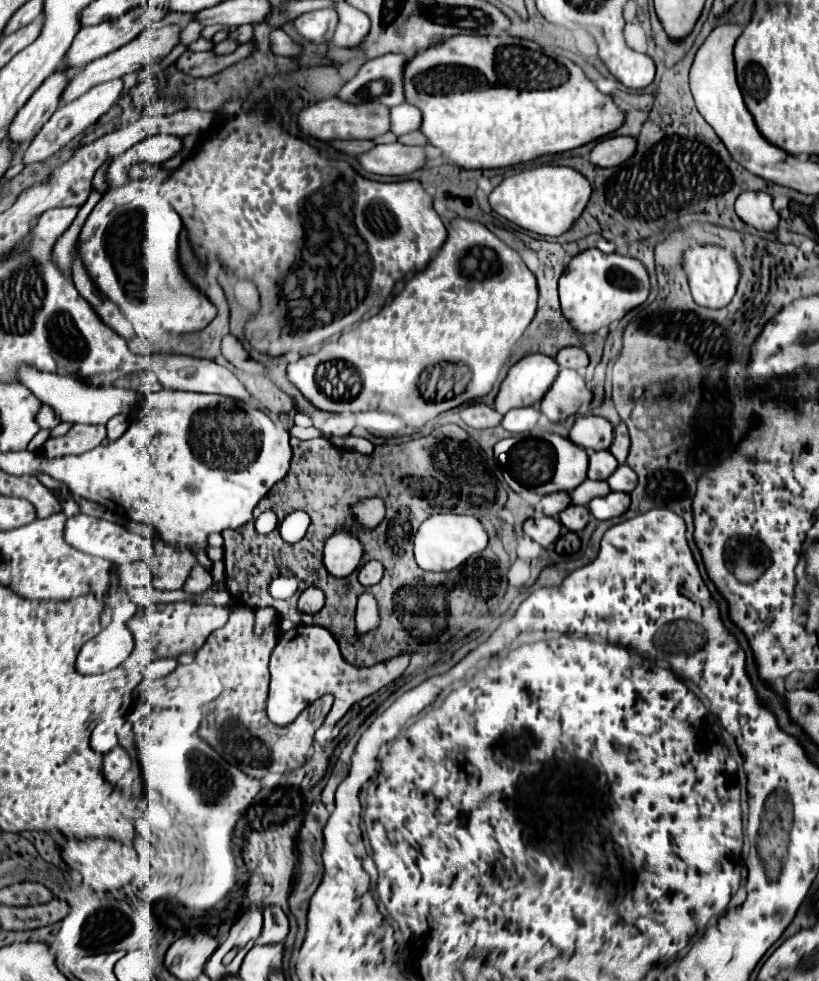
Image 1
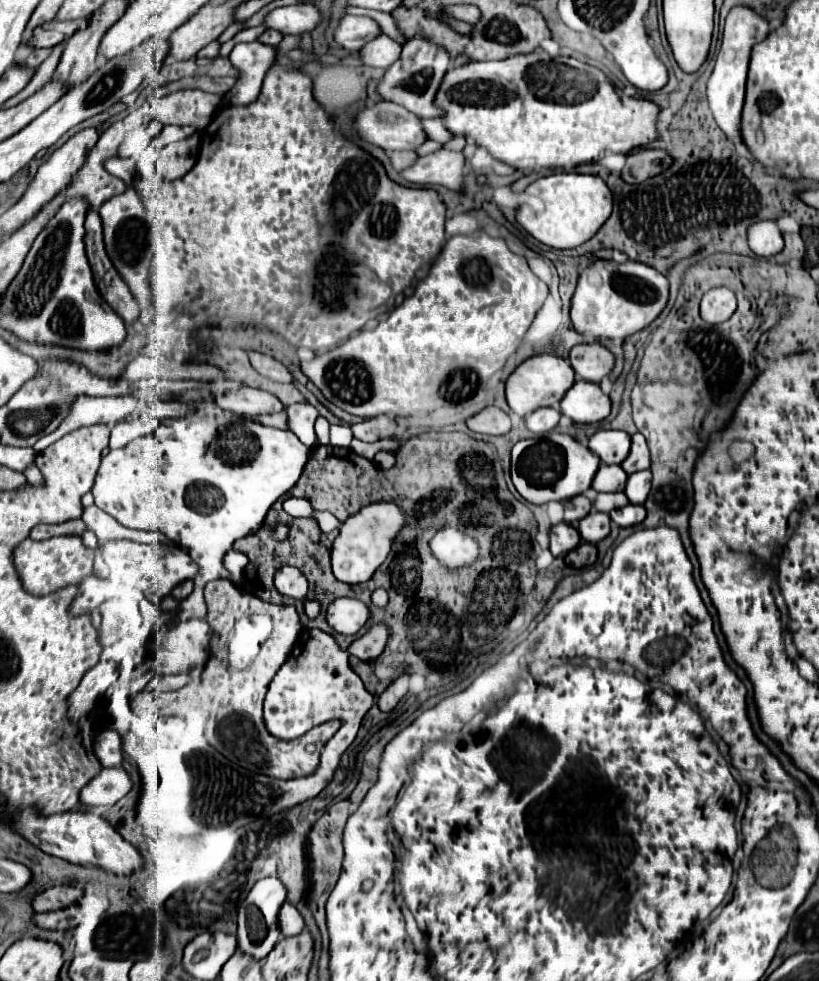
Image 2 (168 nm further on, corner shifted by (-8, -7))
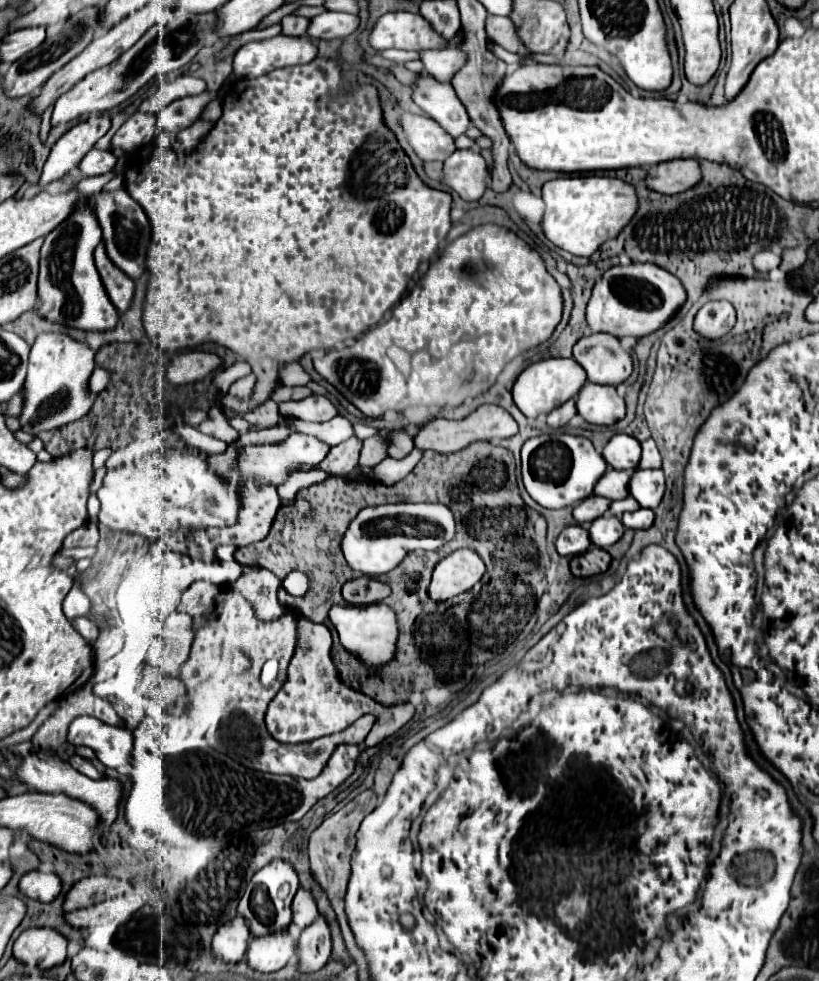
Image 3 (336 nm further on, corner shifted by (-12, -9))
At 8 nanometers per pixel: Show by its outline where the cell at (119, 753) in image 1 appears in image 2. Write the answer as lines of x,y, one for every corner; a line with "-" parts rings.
102,769
80,793
84,807
112,807
132,787
130,775
124,769

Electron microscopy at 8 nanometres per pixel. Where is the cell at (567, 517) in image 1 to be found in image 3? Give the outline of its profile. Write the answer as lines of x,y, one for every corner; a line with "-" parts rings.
606,513
598,519
592,521
590,529
590,541
596,545
596,547
602,547
602,549
608,549
610,545
614,545
622,533
624,533
624,525
620,523
620,519
616,519
614,515

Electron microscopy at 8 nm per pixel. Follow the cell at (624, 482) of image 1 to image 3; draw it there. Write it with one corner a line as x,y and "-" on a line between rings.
662,469
654,471
634,471
630,479
630,495
640,503
640,507
656,509
664,495
664,473

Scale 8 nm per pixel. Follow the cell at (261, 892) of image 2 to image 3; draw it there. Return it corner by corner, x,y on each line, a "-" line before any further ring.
276,859
270,865
262,867
248,883
240,903
238,903
238,915
244,915
244,919
248,921
250,933
252,937
264,937
264,935
274,935
278,931
284,931
290,927
290,901
294,897
294,893
298,891
298,877
294,867
290,867
290,863

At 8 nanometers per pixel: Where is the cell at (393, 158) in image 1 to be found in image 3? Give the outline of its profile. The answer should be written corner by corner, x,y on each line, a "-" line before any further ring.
454,151
442,169
442,183
454,189
464,201
478,201
486,189
488,167
478,151

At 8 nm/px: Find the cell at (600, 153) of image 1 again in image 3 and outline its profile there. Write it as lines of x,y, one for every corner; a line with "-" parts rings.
672,159
662,161
652,167
646,175
646,187
658,193
680,193
698,181
698,161
696,159

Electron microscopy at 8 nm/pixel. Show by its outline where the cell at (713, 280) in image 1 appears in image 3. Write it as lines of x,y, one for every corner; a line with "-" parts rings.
710,301
706,303
694,319
694,329
702,337
722,337
736,323
736,309
730,301

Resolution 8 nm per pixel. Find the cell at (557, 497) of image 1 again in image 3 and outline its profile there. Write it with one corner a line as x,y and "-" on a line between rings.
590,495
586,497
584,501
580,501
576,507
574,507
574,519
578,523
584,523
584,521
594,521
596,517
604,515
608,511
608,505
610,501
604,499
604,497
598,497
598,495

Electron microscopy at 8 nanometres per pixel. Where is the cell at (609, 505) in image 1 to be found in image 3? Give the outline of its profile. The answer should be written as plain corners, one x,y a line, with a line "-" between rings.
638,509
634,513
624,513
622,523
624,527
630,529
648,529
654,521
654,511
652,509

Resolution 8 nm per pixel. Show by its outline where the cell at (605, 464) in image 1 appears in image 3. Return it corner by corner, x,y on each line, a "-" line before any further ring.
608,469
604,473
602,479
598,479
596,487
594,487
594,493
596,495
602,495
610,501
616,501
616,499
624,499
628,497
628,481
630,481
630,471
618,471
618,469

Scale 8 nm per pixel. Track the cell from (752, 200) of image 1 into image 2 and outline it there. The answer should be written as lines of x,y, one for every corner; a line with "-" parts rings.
760,221
748,229
748,245
758,257
774,257
782,251
784,241
776,221

